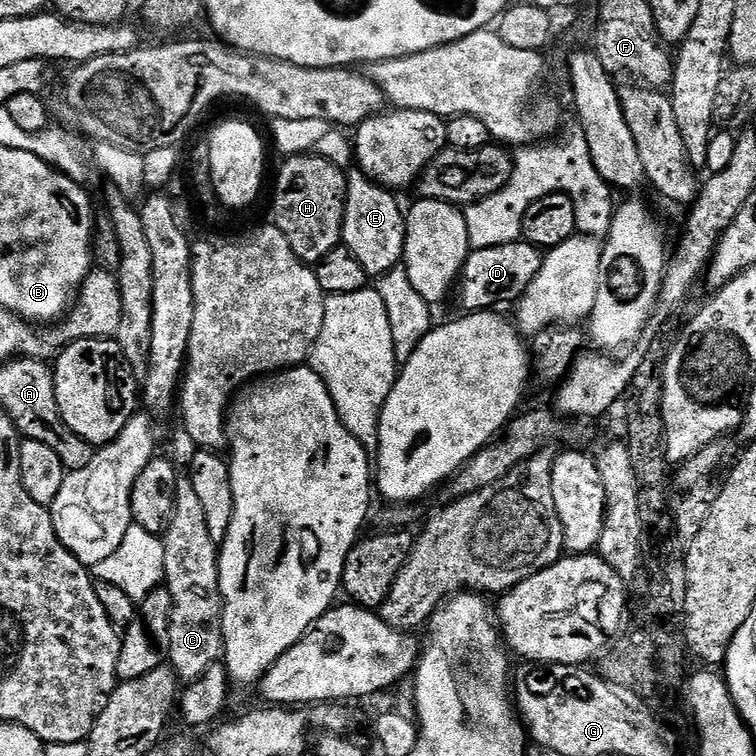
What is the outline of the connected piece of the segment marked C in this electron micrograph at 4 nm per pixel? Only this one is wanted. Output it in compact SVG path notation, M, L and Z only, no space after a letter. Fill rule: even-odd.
M180 478L176 481L176 501L174 514L168 523L167 532L163 533L164 541L164 578L163 583L172 599L172 621L170 622L170 646L167 663L181 681L191 682L202 678L208 668L213 667L224 655L224 601L220 598L220 557L218 545L210 538L206 526L206 510L194 491L192 481Z

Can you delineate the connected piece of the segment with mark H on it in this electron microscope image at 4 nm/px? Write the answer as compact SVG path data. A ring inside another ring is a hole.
M315 154L289 156L276 176L276 193L272 196L271 223L282 234L299 260L309 266L320 263L326 254L341 247L343 234L345 169Z

